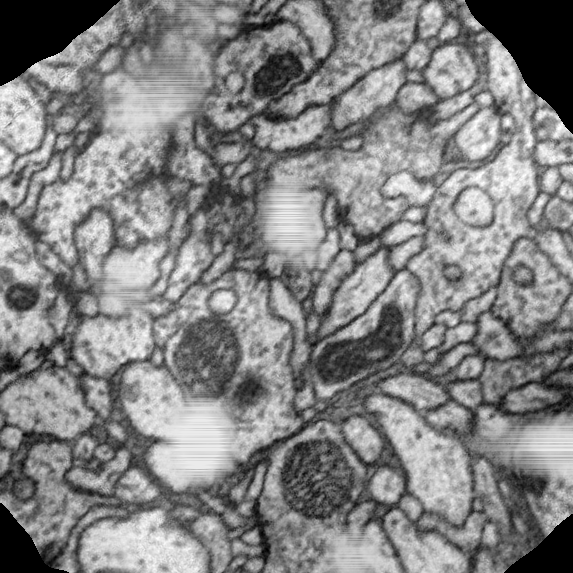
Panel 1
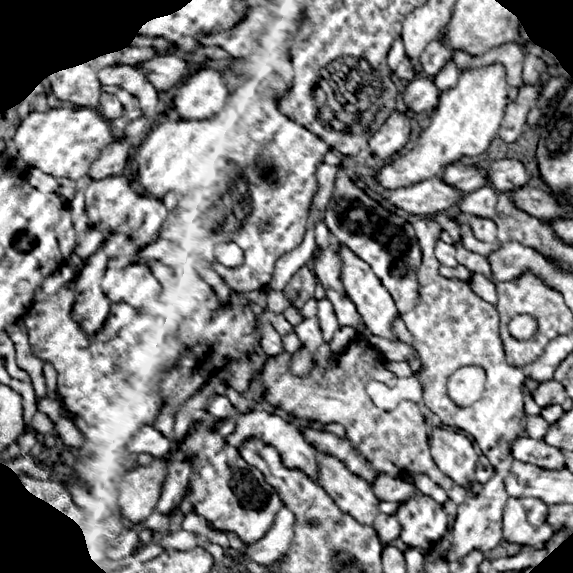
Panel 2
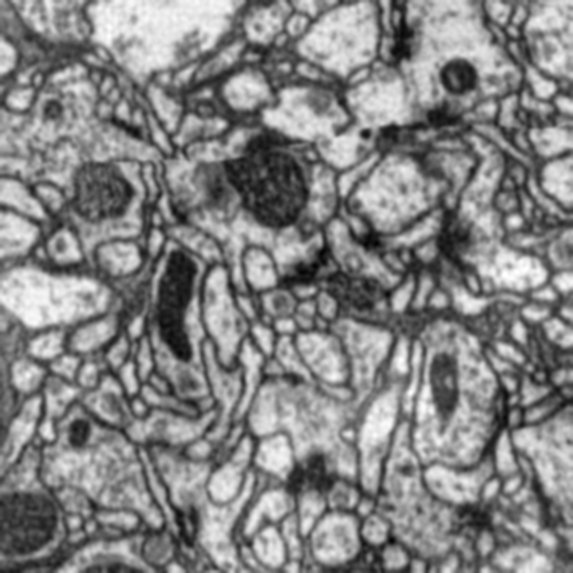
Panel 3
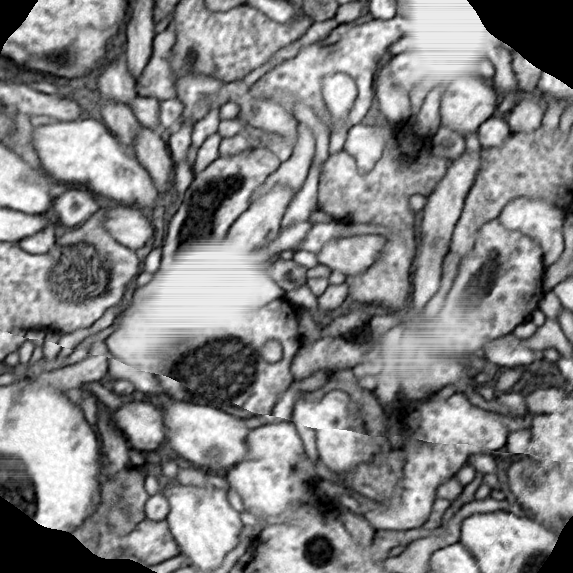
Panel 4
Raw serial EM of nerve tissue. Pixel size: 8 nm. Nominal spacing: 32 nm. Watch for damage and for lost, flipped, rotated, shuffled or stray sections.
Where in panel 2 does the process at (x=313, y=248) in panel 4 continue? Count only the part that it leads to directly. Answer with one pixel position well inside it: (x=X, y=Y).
(x=327, y=318)

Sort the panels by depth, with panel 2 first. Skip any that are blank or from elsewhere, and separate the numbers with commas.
2, 1, 4, 3

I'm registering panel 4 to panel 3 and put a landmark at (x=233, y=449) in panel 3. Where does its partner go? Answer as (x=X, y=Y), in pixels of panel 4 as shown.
(x=329, y=126)

